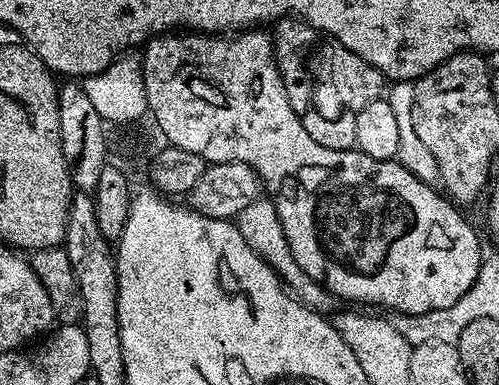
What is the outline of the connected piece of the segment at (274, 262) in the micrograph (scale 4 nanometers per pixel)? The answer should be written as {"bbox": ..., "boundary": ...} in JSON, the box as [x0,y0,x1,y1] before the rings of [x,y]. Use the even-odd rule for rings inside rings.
{"bbox":[237,198,337,314],"boundary":[[[269,198],[254,200],[251,204],[242,208],[237,215],[237,223],[241,230],[241,238],[249,242],[249,246],[267,265],[279,275],[288,292],[294,296],[297,302],[301,302],[306,308],[311,308],[320,314],[331,314],[337,305],[336,297],[332,296],[324,284],[319,284],[301,266],[297,266],[297,258],[293,258],[293,250],[289,250],[289,242],[285,238],[285,230],[281,230],[281,222],[277,218],[277,210]]]}

